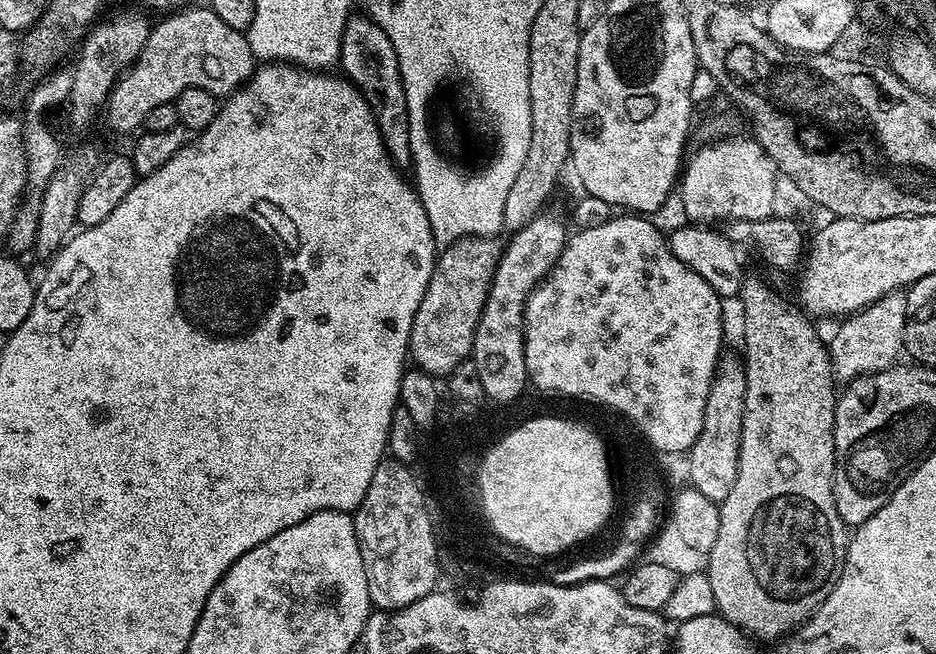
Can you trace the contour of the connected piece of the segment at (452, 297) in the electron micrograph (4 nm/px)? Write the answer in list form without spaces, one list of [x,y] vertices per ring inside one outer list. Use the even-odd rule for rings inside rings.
[[[473,236],[447,245],[439,255],[436,268],[426,286],[426,294],[422,294],[422,306],[418,306],[418,314],[414,314],[414,326],[410,330],[410,360],[411,363],[416,363],[413,365],[419,371],[428,376],[447,378],[459,364],[465,363],[471,357],[474,330],[478,326],[478,318],[482,318],[482,306],[486,306],[494,270],[500,261],[502,244],[498,241],[499,239],[490,236]]]

